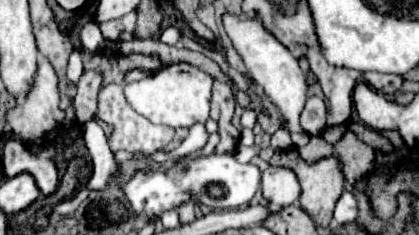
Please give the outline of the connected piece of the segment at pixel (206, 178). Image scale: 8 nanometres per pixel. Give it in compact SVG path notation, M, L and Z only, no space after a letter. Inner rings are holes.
M208 155L204 159L186 157L168 171L138 171L130 181L122 183L122 187L126 187L126 195L134 211L152 217L162 215L164 211L178 207L188 199L196 199L198 203L204 203L214 211L244 207L252 201L254 193L260 191L260 179L262 171L252 163L242 165L232 155Z

